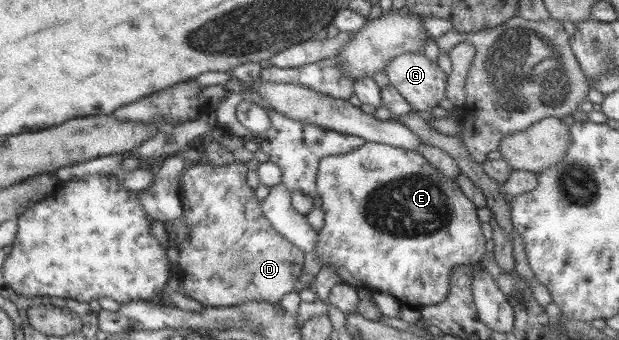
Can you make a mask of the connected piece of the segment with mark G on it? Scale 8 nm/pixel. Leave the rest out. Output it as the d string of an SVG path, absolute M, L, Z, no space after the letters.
M406 52L384 68L390 84L414 110L432 110L446 98L447 74L421 52Z

